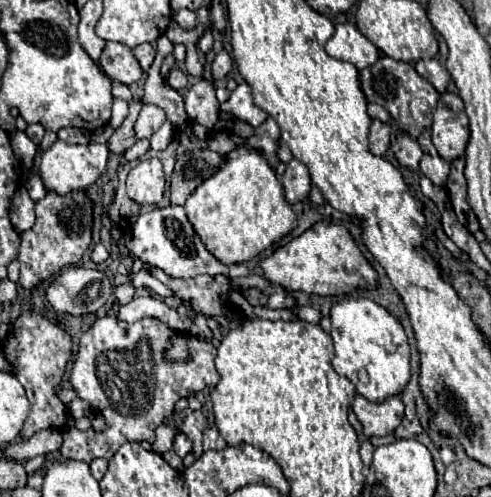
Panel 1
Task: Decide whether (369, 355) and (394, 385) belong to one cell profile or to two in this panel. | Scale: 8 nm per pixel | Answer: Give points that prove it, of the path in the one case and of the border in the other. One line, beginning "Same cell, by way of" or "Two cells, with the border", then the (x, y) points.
Same cell, by way of (392, 382)

